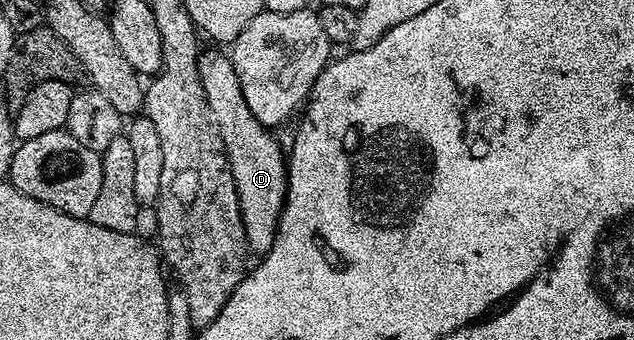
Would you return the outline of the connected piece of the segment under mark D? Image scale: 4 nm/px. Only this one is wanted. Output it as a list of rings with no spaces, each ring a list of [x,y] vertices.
[[[208,47],[201,51],[198,58],[198,78],[202,82],[214,126],[218,126],[222,134],[228,165],[234,174],[248,247],[253,253],[263,254],[271,250],[280,231],[280,215],[284,209],[284,196],[288,192],[286,152],[280,149],[279,142],[272,137],[273,133],[258,122],[254,114],[250,114],[250,106],[246,106],[231,55],[224,53],[223,56],[219,47]]]

